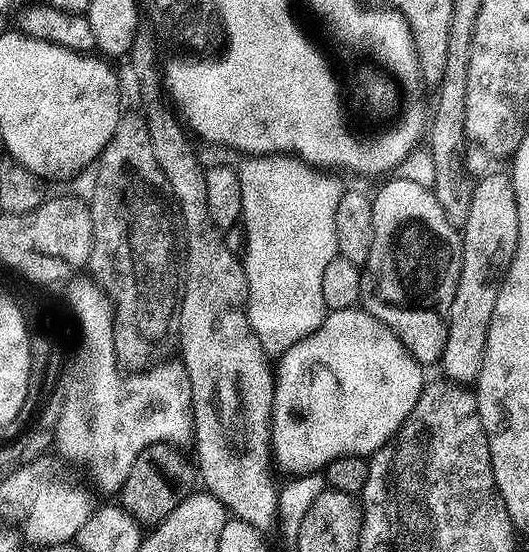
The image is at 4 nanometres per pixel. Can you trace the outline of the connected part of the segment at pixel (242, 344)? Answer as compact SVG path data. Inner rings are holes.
M145 25L138 30L137 36L135 37L135 41L131 45L131 49L129 50L129 54L127 56L127 62L130 63L131 66L133 66L133 75L135 78L137 78L137 87L139 90L141 90L141 95L143 98L146 99L149 104L146 105L145 108L143 108L143 114L145 117L145 124L147 125L147 133L151 137L151 149L155 152L155 161L159 161L159 169L163 169L163 177L167 177L167 185L171 190L173 190L173 196L175 197L175 201L179 205L179 213L183 217L183 225L185 226L185 296L183 297L183 305L181 306L181 334L179 336L179 359L180 362L185 364L185 368L187 369L187 377L191 381L191 401L193 402L193 442L191 444L192 450L197 450L197 459L195 458L195 471L196 474L199 476L199 483L201 486L201 483L206 492L208 494L214 495L217 500L223 504L223 506L228 509L236 518L242 519L243 521L247 521L247 525L255 525L255 529L259 529L262 531L262 533L269 533L269 530L274 530L275 524L277 523L277 492L279 490L278 484L273 484L273 477L269 473L269 467L271 471L271 420L273 418L273 381L275 378L275 371L274 368L271 366L271 359L270 356L266 355L265 350L263 349L263 345L259 341L259 337L255 337L255 329L251 329L251 321L249 320L249 290L247 289L247 273L245 272L245 264L242 262L242 260L239 258L238 252L232 251L231 249L227 249L227 241L225 240L225 232L220 231L217 226L215 225L215 221L211 221L211 213L207 209L207 177L205 176L205 169L206 164L204 162L201 163L201 159L199 156L196 155L195 152L193 152L193 143L194 140L191 138L190 132L186 130L186 128L183 126L182 120L178 118L176 114L173 115L171 112L169 112L170 104L168 102L160 103L157 98L160 97L161 91L163 95L163 75L162 72L159 70L159 63L157 67L157 43L159 44L158 36L155 34L154 28L149 25Z

